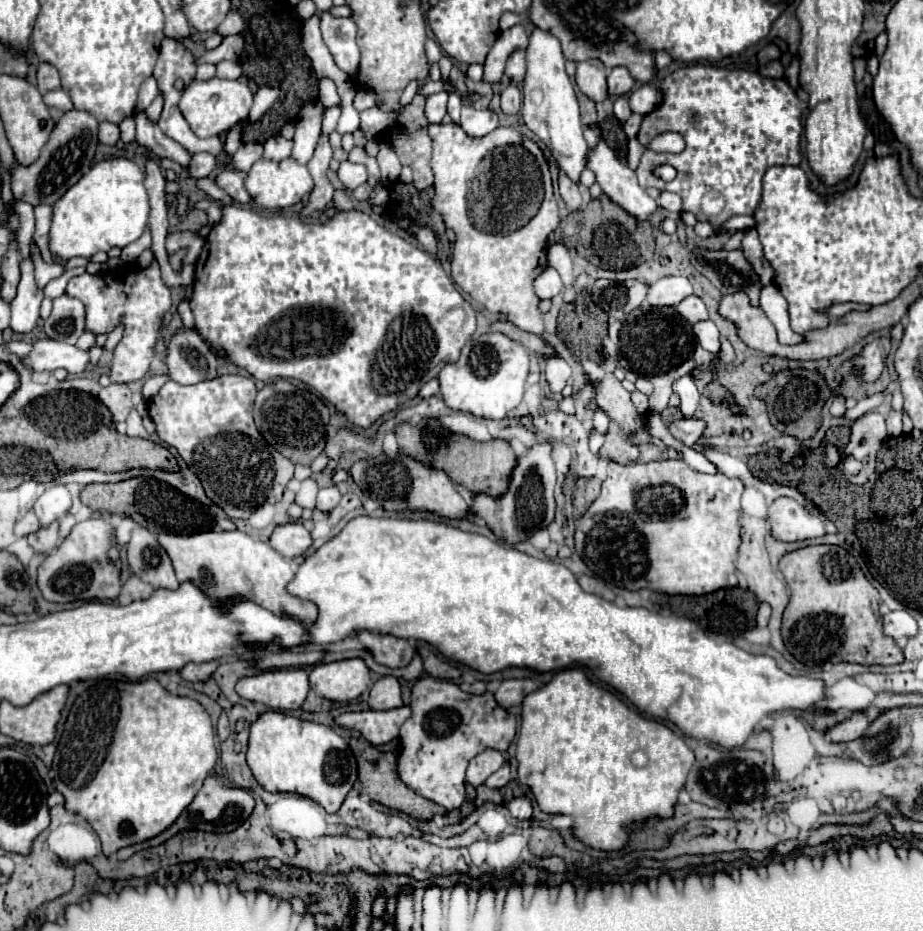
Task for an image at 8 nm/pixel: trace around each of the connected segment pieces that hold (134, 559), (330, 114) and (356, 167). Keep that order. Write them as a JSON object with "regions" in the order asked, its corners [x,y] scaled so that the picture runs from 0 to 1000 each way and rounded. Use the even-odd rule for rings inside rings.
{"regions":[[[[147,567],[139,582],[139,606],[147,619],[167,632],[191,634],[195,625],[189,619],[186,604],[169,576],[158,567]]],[[[366,116],[351,118],[348,143],[355,144],[355,142],[362,142],[362,140],[364,140],[364,133],[366,133],[366,127],[368,127],[368,118],[366,118]]],[[[373,172],[373,174],[368,174],[366,191],[377,204],[384,204],[399,193],[399,185],[397,185],[394,176],[381,176],[381,174]]]]}

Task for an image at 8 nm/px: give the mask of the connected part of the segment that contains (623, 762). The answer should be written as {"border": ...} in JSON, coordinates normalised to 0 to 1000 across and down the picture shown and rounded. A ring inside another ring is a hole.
{"border":[[[611,718],[585,741],[570,745],[559,814],[563,840],[576,846],[585,870],[622,876],[624,900],[650,913],[672,913],[678,904],[676,885],[685,881],[728,876],[735,849],[741,844],[752,821],[752,808],[739,791],[722,778],[683,763],[670,748],[641,735],[628,718]]]}

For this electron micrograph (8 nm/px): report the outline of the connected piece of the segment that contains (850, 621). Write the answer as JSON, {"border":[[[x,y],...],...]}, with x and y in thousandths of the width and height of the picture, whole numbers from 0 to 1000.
{"border":[[[873,586],[845,599],[845,612],[856,632],[856,647],[847,662],[852,698],[875,718],[893,711],[973,713],[979,709],[971,690],[958,681],[951,657],[953,638],[934,617],[930,604],[910,586]]]}

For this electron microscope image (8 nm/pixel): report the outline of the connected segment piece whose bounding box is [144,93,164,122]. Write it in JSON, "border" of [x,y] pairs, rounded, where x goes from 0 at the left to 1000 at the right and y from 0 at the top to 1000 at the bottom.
{"border":[[[172,100],[171,103],[166,107],[166,110],[156,118],[158,120],[158,125],[160,125],[160,129],[163,131],[169,131],[173,127],[173,122],[177,116],[178,106],[176,102]]]}

